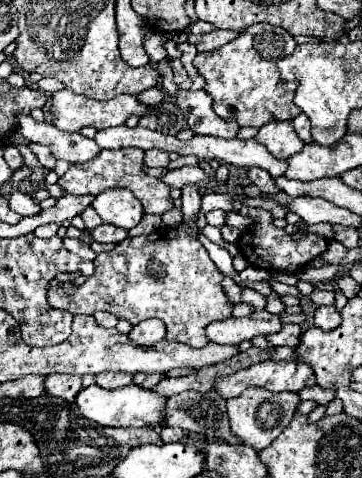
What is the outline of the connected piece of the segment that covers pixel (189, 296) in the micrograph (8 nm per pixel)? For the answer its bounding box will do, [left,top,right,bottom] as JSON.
[46,223,232,349]

